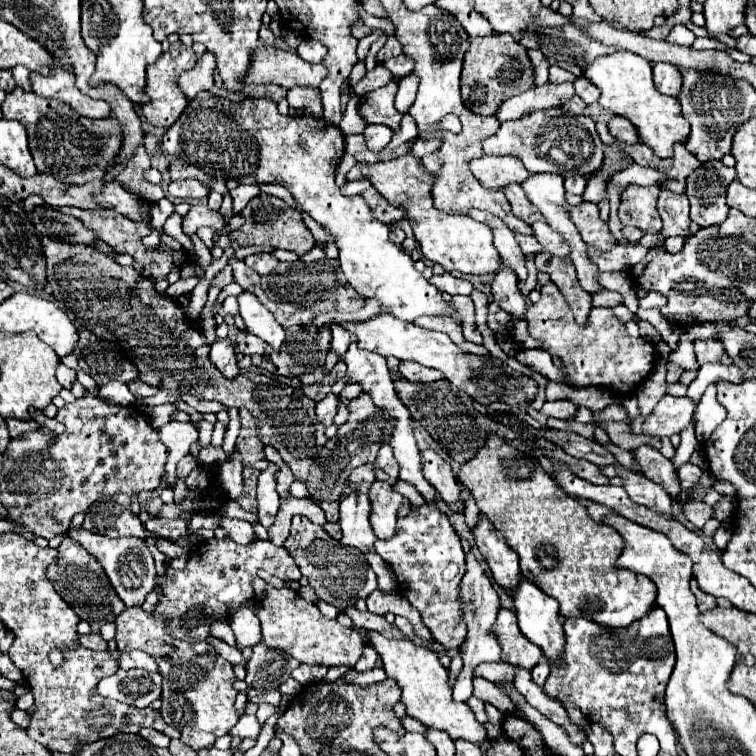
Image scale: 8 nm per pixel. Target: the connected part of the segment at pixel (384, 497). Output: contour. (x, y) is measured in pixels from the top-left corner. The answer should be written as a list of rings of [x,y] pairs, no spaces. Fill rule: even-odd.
[[[381,480],[373,482],[369,496],[371,496],[371,504],[373,504],[371,528],[377,538],[389,540],[395,534],[397,508],[411,504],[407,498],[399,492],[395,492],[387,482],[381,482]]]

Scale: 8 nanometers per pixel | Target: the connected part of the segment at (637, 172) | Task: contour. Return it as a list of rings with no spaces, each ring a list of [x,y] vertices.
[[[631,164],[625,170],[621,170],[619,174],[615,174],[613,182],[609,184],[609,202],[611,202],[611,210],[617,210],[619,206],[619,186],[627,186],[627,184],[637,184],[637,186],[661,186],[665,182],[665,176],[659,170],[653,168],[643,168],[639,164]]]

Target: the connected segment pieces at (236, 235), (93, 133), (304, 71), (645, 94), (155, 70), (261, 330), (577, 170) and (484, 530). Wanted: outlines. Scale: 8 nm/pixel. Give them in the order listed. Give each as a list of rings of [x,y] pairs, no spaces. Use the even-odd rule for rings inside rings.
[[[257,194],[247,206],[245,210],[241,212],[241,216],[245,218],[245,224],[243,228],[239,228],[237,232],[231,232],[229,238],[239,242],[241,246],[249,246],[249,244],[271,244],[275,248],[281,248],[281,250],[291,250],[299,256],[307,254],[313,246],[315,246],[315,238],[313,234],[309,232],[309,228],[303,224],[303,218],[301,218],[301,212],[287,206],[281,198],[275,198],[271,194]]]
[[[19,86],[7,94],[1,110],[5,120],[17,120],[27,130],[29,150],[35,158],[37,170],[61,180],[63,184],[87,184],[103,178],[109,162],[121,148],[123,134],[115,118],[83,118],[61,100],[41,98]]]
[[[259,40],[253,50],[253,64],[249,66],[249,76],[245,76],[245,84],[279,84],[285,88],[297,86],[319,86],[327,76],[327,68],[323,64],[309,64],[303,58],[271,46]]]
[[[617,52],[613,56],[603,56],[591,62],[583,70],[583,76],[601,90],[599,104],[617,116],[631,120],[631,124],[637,128],[639,142],[649,146],[655,156],[673,158],[673,146],[677,142],[683,144],[689,138],[689,122],[681,114],[679,100],[663,96],[655,90],[649,60],[633,52]]]
[[[173,42],[169,46],[169,50],[165,54],[161,54],[161,58],[155,62],[155,64],[149,64],[147,66],[147,94],[151,98],[149,104],[143,104],[141,106],[141,114],[145,116],[145,120],[151,124],[151,126],[157,126],[157,128],[171,128],[175,124],[175,120],[183,114],[183,110],[187,108],[189,100],[185,98],[185,94],[181,92],[179,84],[177,84],[177,78],[195,66],[193,58],[197,60],[192,48],[187,48],[185,44],[181,42]]]
[[[241,292],[237,296],[239,300],[239,310],[241,310],[241,318],[247,326],[247,330],[259,338],[263,338],[267,344],[271,344],[273,348],[279,348],[285,340],[285,330],[281,328],[281,324],[273,318],[273,314],[257,300],[255,294],[251,292]]]
[[[549,108],[549,110],[535,110],[531,114],[525,114],[521,120],[513,120],[513,122],[503,122],[499,126],[499,130],[483,140],[483,152],[485,154],[501,154],[501,156],[515,156],[519,158],[525,168],[531,174],[537,172],[553,172],[559,174],[563,178],[567,176],[587,176],[593,174],[595,170],[599,170],[599,166],[603,164],[603,142],[595,130],[595,122],[587,116],[573,116],[573,114],[565,114],[561,108]]]
[[[481,516],[481,522],[473,530],[473,538],[483,560],[489,564],[493,580],[509,592],[517,588],[517,580],[521,580],[519,558],[505,544],[505,538],[501,536],[501,532],[497,532],[485,516]]]

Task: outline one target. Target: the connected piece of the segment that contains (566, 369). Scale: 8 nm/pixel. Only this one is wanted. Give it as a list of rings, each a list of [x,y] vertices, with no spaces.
[[[551,282],[541,288],[541,300],[527,310],[527,326],[531,336],[543,342],[543,350],[563,360],[561,372],[571,388],[603,386],[615,394],[629,394],[655,362],[655,346],[645,338],[631,338],[625,324],[609,308],[593,308],[587,326],[579,326],[559,288]]]

